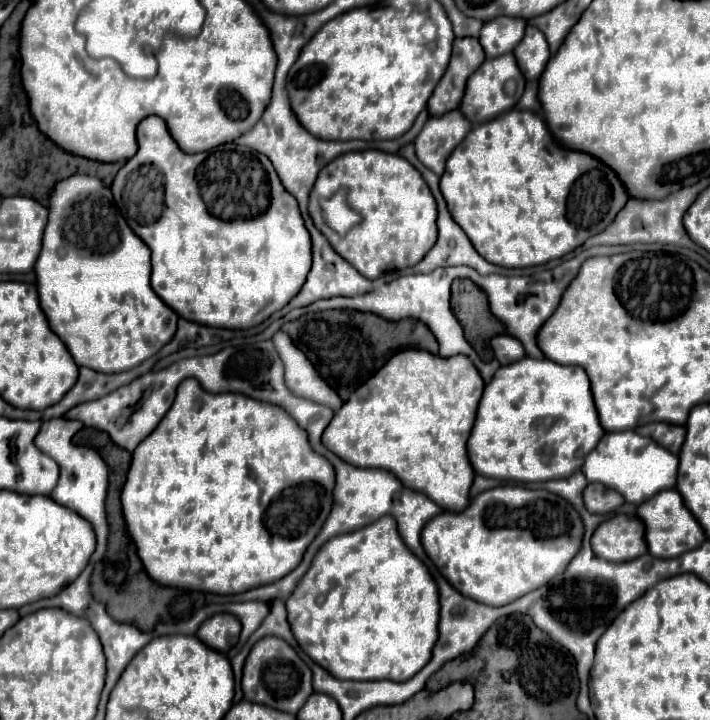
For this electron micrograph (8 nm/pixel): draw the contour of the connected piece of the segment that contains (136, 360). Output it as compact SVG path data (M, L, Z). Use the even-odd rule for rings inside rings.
M72 176L54 186L50 196L50 220L34 270L40 306L50 328L62 338L78 366L106 374L136 368L166 346L176 332L178 314L150 288L150 248L128 228L126 220L112 204L110 190L102 186L98 178Z

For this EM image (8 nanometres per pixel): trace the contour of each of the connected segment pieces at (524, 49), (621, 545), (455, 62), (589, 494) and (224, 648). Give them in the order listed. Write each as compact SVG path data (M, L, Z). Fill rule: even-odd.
M528 26L526 36L518 44L518 48L514 48L514 56L518 60L518 66L522 66L526 80L540 78L540 74L544 72L544 68L550 60L548 42L546 42L542 30L536 26Z
M616 514L602 522L592 536L596 556L610 562L626 562L648 552L644 540L644 524L638 516Z
M456 38L448 70L428 100L428 112L432 116L442 116L458 108L464 96L466 80L484 60L484 48L476 38Z
M588 484L584 492L586 508L594 514L612 514L618 512L618 508L624 504L624 496L618 492L612 492L610 488L604 488L602 484Z
M216 614L216 616L208 618L206 622L202 622L196 636L208 648L214 648L214 650L226 654L232 646L236 646L240 630L242 630L242 626L240 626L236 616L232 616L232 614Z

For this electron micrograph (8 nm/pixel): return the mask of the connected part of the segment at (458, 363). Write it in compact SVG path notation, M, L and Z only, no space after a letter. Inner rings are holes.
M402 350L350 394L344 406L330 420L322 442L348 464L386 468L408 488L430 496L444 510L462 512L470 504L470 486L476 476L468 460L466 442L476 420L482 392L484 380L466 354L440 358L424 350Z

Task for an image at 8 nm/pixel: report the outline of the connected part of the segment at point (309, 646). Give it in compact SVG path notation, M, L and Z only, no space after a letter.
M382 516L356 532L328 540L286 600L286 608L300 648L342 680L406 682L428 664L430 648L438 640L438 586L426 564L400 538L392 516Z

